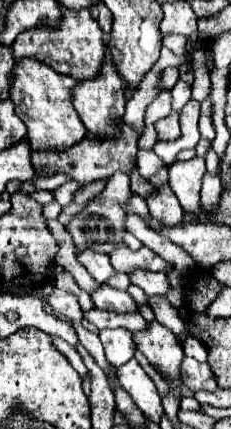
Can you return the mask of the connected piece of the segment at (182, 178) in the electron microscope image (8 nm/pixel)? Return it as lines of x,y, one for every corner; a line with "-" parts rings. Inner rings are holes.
194,156
188,162
176,162
168,170
168,186
180,200
180,206
192,214
200,212
198,190
202,184
202,174
206,172
204,158

